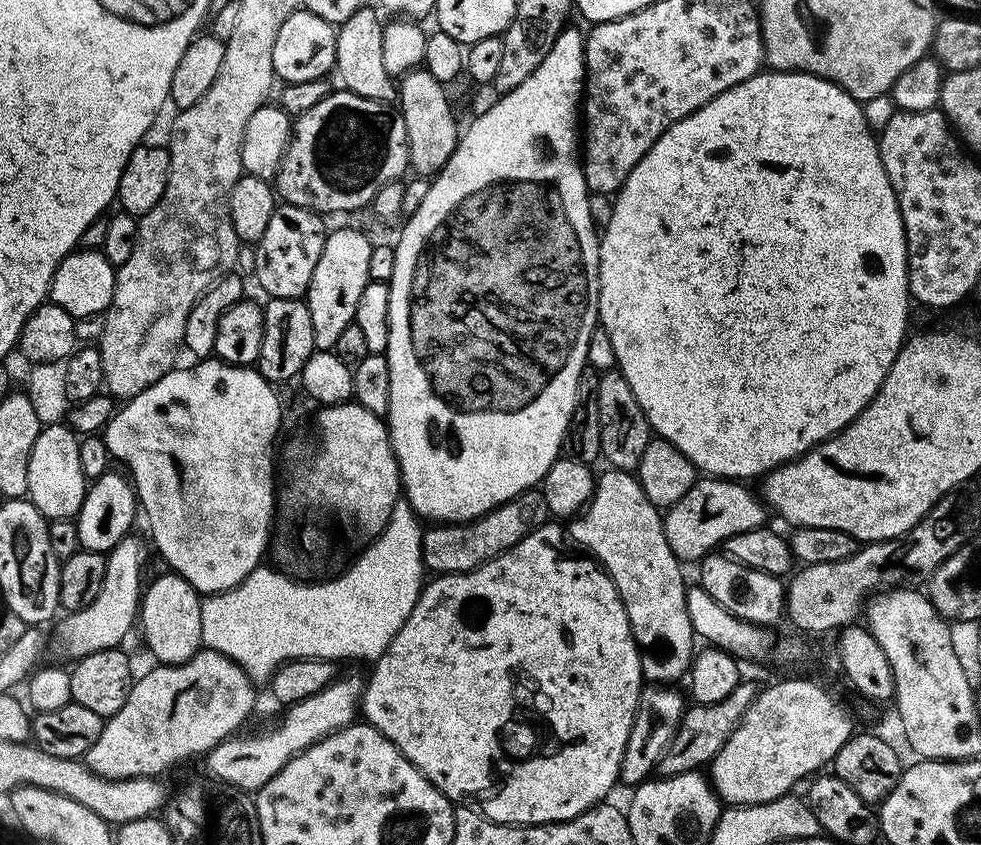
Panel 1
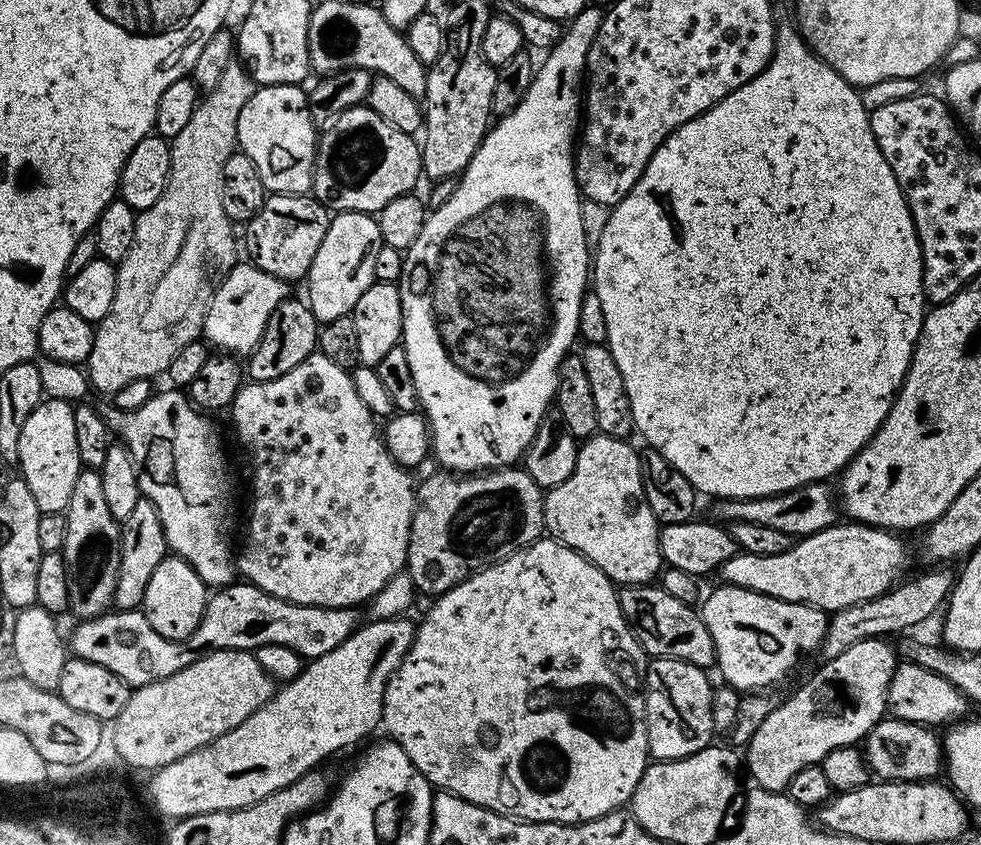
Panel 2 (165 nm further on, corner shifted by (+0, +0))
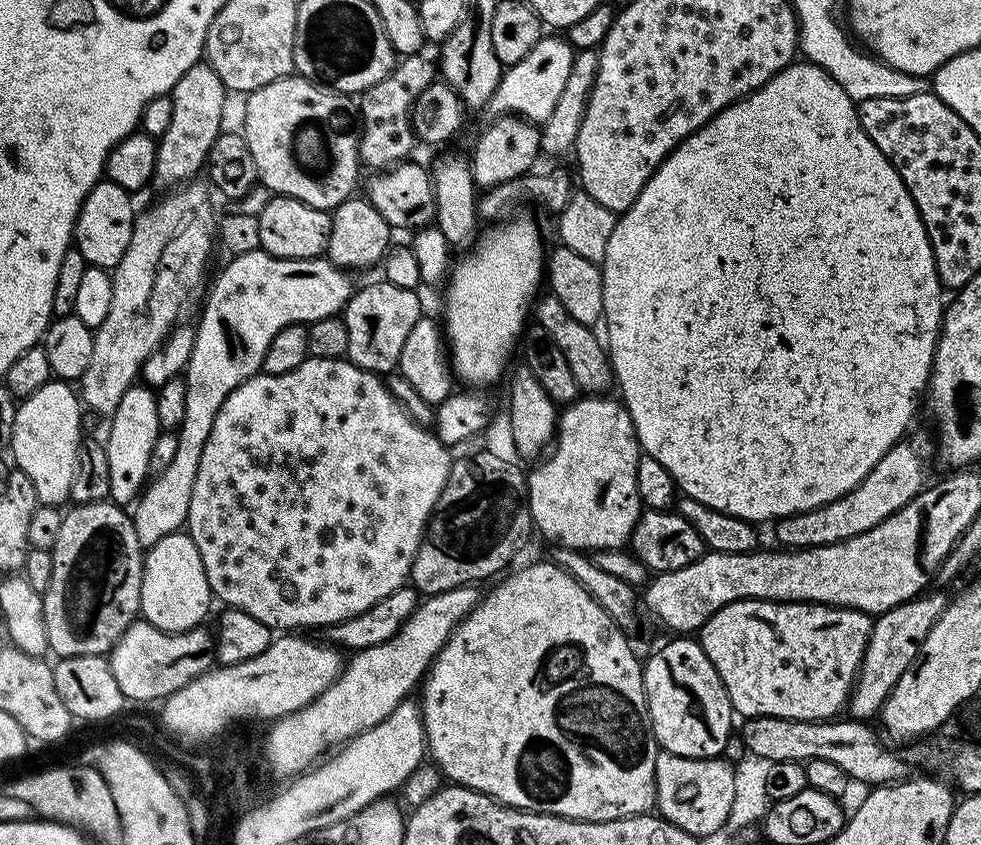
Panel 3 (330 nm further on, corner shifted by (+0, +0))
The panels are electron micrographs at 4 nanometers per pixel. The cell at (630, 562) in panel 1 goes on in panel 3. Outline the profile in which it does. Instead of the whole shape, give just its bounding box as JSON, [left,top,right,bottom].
[527,394,642,552]

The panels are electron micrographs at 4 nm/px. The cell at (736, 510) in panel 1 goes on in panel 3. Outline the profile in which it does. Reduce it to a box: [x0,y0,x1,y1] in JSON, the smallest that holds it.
[775,433,934,550]

